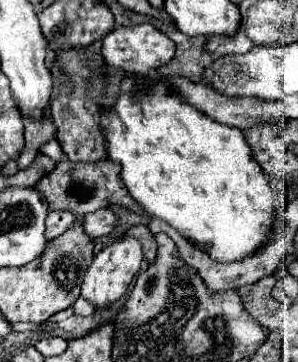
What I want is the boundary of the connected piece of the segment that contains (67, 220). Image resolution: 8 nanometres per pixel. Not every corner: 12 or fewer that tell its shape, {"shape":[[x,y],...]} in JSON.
{"shape":[[50,212],[46,238],[58,238],[72,228],[78,216],[72,212]]}

